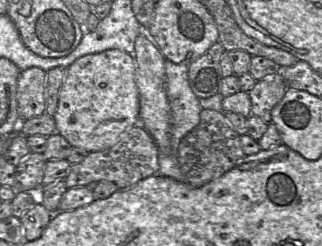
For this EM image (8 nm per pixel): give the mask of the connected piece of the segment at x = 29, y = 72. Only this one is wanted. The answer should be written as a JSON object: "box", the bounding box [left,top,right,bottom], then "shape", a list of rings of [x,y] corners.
{"box":[17,67,46,120],"shape":[[[31,67],[20,72],[17,83],[20,120],[28,120],[45,113],[46,73],[38,67]]]}

